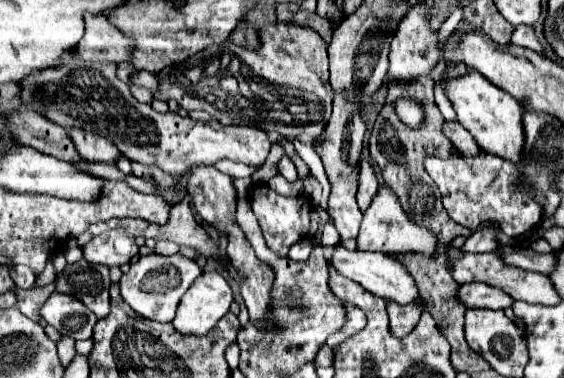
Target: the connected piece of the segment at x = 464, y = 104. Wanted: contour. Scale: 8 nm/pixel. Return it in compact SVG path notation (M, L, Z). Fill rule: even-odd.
M448 67L442 75L444 83L442 89L450 103L454 105L454 111L458 115L458 121L472 133L476 143L480 145L482 151L504 157L512 163L520 159L520 149L524 147L524 131L522 131L522 109L518 101L508 95L504 89L492 85L482 73L478 71L468 71L466 75L460 77L450 77Z

